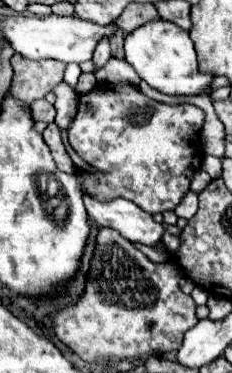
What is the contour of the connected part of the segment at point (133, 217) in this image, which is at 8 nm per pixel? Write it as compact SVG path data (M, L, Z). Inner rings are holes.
M85 195L85 207L89 217L103 227L111 227L119 231L131 243L141 243L155 247L163 239L163 225L157 223L149 213L139 209L133 201L117 197L113 201L95 201Z

